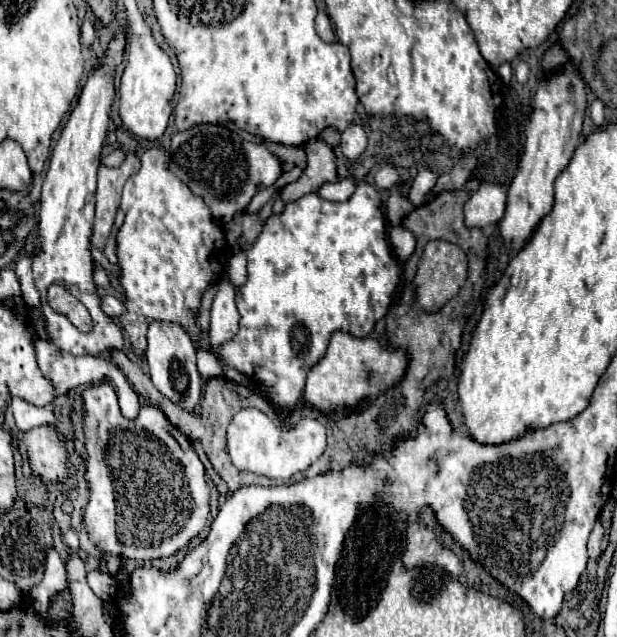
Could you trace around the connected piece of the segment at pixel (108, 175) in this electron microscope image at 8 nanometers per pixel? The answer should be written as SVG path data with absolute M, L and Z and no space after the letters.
M128 153L124 163L116 169L100 165L98 167L98 189L96 189L96 221L94 221L94 235L92 245L104 251L106 241L114 227L114 217L120 207L122 187L130 175L138 171L140 159L136 153Z

